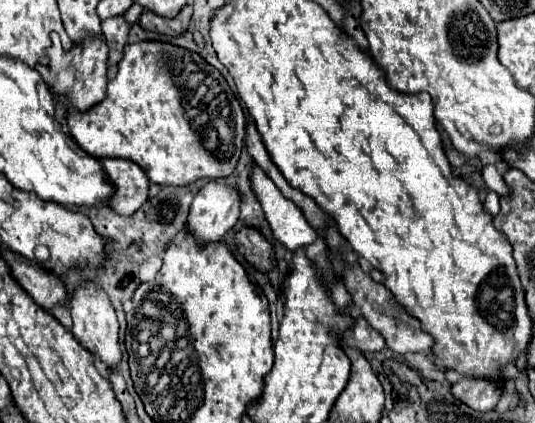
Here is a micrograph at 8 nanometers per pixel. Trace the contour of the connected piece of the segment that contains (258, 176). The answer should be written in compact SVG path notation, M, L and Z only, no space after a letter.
M253 165L253 171L251 171L251 181L253 181L253 191L255 191L255 197L259 199L259 203L263 205L263 211L265 211L265 217L267 217L267 221L269 221L269 225L271 225L271 229L273 229L273 235L275 235L275 239L279 239L289 251L295 251L295 249L299 249L299 247L303 247L305 251L307 251L307 257L309 259L313 259L321 269L329 269L329 257L327 257L327 251L325 251L325 245L323 245L323 241L319 241L317 239L317 235L315 235L315 231L313 231L313 227L305 221L305 217L303 217L303 213L301 213L301 209L295 205L295 203L291 203L289 199L285 199L281 193L279 193L279 189L273 185L273 181L257 167L257 165Z

